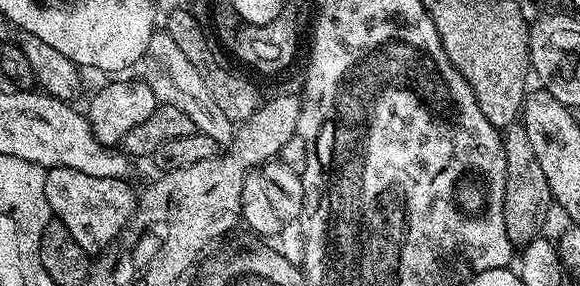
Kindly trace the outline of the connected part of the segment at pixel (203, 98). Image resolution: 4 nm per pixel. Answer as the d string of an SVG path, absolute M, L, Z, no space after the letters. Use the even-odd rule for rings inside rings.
M156 29L155 35L149 40L149 48L145 48L143 53L142 70L142 81L153 88L156 103L185 112L185 116L193 120L196 131L209 136L214 142L230 144L235 139L236 123L230 122L225 112L217 108L217 100L213 100L213 92L209 92L203 73L195 67L193 60L189 60L183 46L167 34L166 29Z

